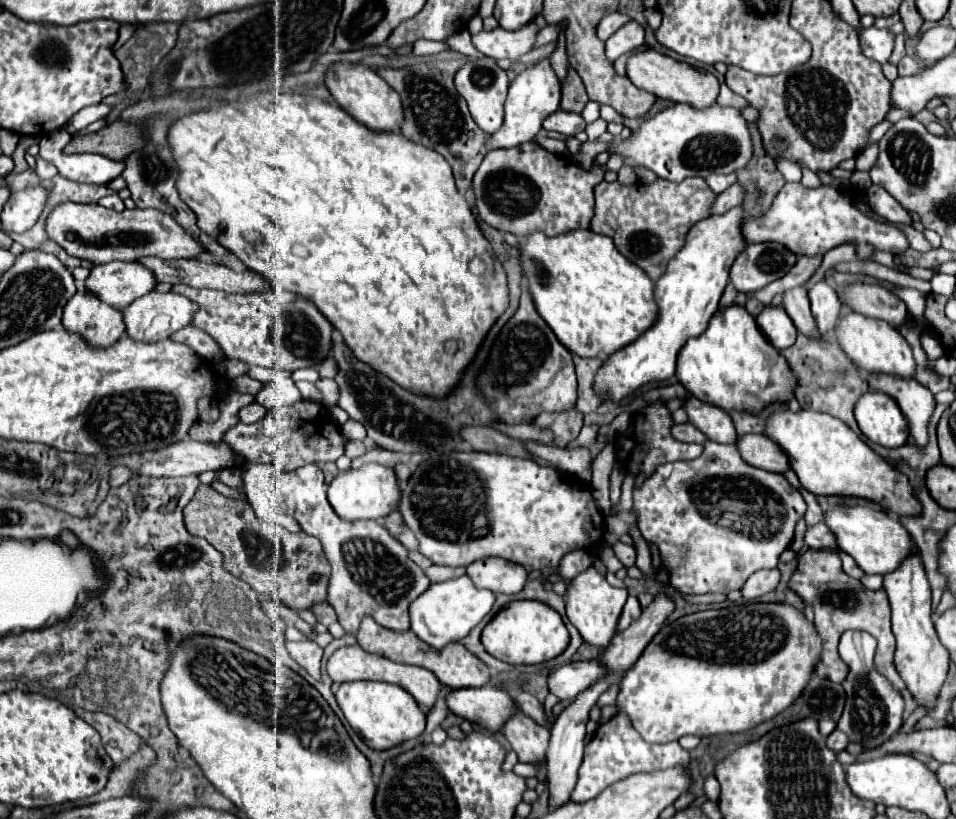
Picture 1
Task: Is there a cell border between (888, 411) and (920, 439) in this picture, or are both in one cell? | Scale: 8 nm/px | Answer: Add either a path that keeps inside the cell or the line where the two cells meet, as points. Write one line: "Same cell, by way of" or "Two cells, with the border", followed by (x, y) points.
Two cells, with the border (870, 390), (879, 390), (895, 399), (896, 404), (899, 404), (900, 412), (903, 412), (904, 420), (907, 420), (910, 436)

